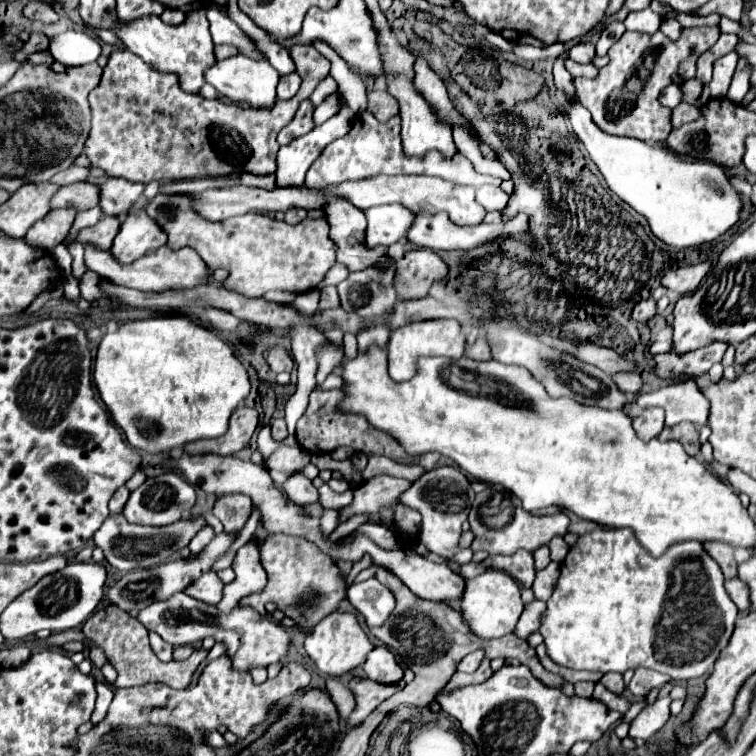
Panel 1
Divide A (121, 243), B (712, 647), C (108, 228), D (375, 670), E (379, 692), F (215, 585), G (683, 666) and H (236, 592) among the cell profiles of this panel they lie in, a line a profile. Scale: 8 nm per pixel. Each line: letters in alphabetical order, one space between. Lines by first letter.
A
B G
C
D
E
F
H

